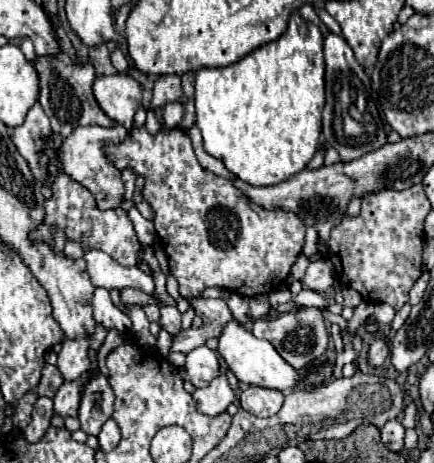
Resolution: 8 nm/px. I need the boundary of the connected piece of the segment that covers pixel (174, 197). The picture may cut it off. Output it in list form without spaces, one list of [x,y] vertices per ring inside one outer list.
[[[132,126],[122,142],[106,144],[104,152],[106,158],[120,172],[130,168],[136,176],[144,178],[142,196],[154,208],[156,234],[160,238],[160,244],[164,246],[164,252],[168,254],[170,274],[178,280],[180,294],[184,298],[198,296],[210,286],[226,288],[242,296],[270,294],[288,278],[290,266],[296,262],[304,246],[304,230],[306,230],[304,222],[294,212],[286,212],[282,208],[266,210],[264,206],[254,204],[228,178],[220,178],[204,170],[198,164],[196,154],[192,150],[192,142],[184,130],[180,128],[158,130],[158,134],[152,136],[146,130],[146,126],[142,128]]]

